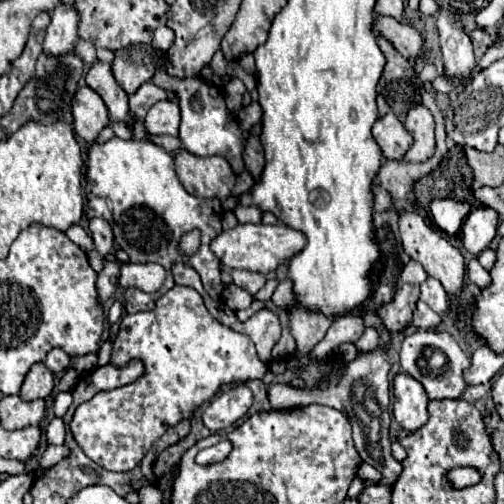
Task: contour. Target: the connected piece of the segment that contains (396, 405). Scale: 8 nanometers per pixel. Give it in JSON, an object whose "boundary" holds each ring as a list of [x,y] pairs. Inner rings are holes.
{"boundary":[[[396,375],[392,384],[393,391],[393,417],[398,421],[398,425],[414,433],[428,421],[428,397],[422,387],[414,377],[410,375]]]}

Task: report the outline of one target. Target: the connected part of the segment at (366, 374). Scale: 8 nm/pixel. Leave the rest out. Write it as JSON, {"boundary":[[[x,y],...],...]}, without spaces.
{"boundary":[[[374,349],[370,353],[362,353],[356,359],[352,359],[346,367],[346,373],[336,385],[324,385],[324,387],[314,387],[314,389],[294,389],[288,385],[272,383],[268,387],[268,399],[272,409],[292,409],[292,407],[304,407],[310,403],[320,403],[334,407],[342,411],[350,423],[352,423],[352,433],[354,433],[354,443],[360,453],[360,457],[368,463],[374,465],[382,475],[384,485],[394,485],[398,477],[402,475],[402,465],[392,457],[390,451],[390,439],[388,439],[388,427],[390,427],[390,383],[388,383],[388,355],[384,349]]]}

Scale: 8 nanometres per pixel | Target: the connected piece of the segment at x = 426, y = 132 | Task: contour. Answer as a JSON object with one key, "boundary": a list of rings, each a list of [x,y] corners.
{"boundary":[[[416,105],[414,109],[410,109],[404,127],[412,133],[414,137],[414,145],[410,147],[410,151],[404,155],[404,161],[426,161],[434,155],[436,149],[436,141],[434,141],[434,117],[430,113],[428,107],[424,105]]]}

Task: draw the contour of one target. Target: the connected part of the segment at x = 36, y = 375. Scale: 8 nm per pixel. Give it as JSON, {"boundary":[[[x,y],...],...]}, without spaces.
{"boundary":[[[36,363],[36,365],[32,365],[32,369],[28,371],[28,375],[22,383],[20,397],[22,397],[22,401],[46,399],[46,397],[50,397],[52,389],[54,389],[52,371],[44,363]]]}

